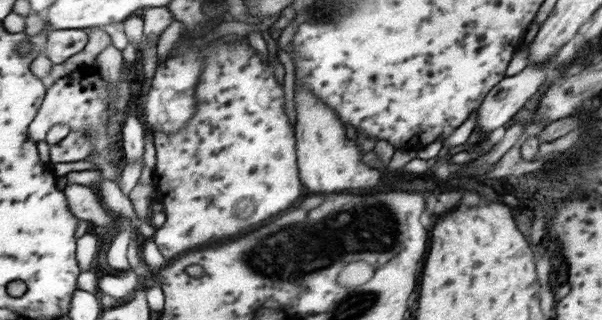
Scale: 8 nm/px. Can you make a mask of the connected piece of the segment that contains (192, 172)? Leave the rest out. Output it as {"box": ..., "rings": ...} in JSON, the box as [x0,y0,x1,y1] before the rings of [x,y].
{"box":[151,38,301,261],"rings":[[[239,38],[239,41],[233,41],[233,43],[227,43],[227,41],[210,41],[209,43],[217,43],[217,45],[211,45],[207,49],[207,55],[205,55],[205,61],[203,61],[203,77],[199,77],[199,95],[197,95],[199,109],[195,111],[195,121],[191,119],[190,123],[177,133],[161,133],[161,131],[155,131],[155,129],[151,130],[156,159],[156,170],[152,183],[153,188],[159,192],[158,201],[165,215],[164,223],[155,229],[152,237],[157,245],[157,250],[166,261],[177,259],[178,256],[191,250],[210,247],[215,241],[223,241],[227,237],[243,235],[243,231],[247,231],[247,229],[259,225],[261,221],[285,211],[287,207],[291,207],[291,203],[301,193],[301,183],[297,179],[297,169],[295,169],[295,148],[297,145],[293,145],[293,135],[291,135],[287,117],[283,113],[283,91],[271,75],[271,67],[267,62],[259,61],[260,57],[255,49],[250,47],[243,38]]]}

